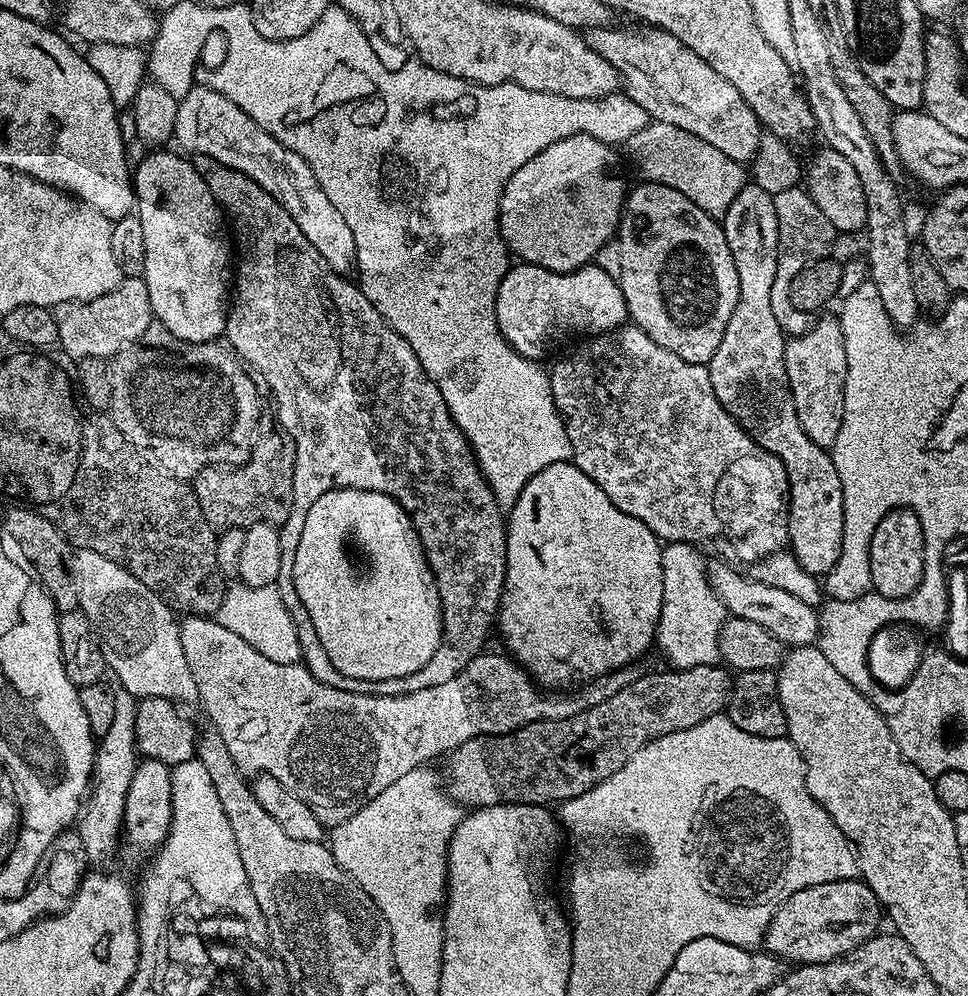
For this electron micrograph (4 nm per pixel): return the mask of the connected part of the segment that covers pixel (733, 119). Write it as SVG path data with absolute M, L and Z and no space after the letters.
M609 26L607 28L594 28L587 33L586 39L590 47L620 76L626 94L634 98L644 110L648 112L653 121L662 123L672 123L690 134L717 147L718 150L728 155L730 158L739 162L748 162L753 159L760 149L760 140L762 137L762 125L760 119L750 110L746 98L738 94L733 83L728 82L714 66L707 62L702 62L690 46L682 46L674 34L670 34L662 28L653 26L638 26L642 28L616 28Z

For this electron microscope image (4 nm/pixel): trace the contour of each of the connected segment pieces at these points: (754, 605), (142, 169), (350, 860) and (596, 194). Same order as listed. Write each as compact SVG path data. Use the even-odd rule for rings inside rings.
M728 564L711 565L708 568L708 581L718 598L724 604L724 611L729 617L746 618L746 622L758 622L766 626L774 638L786 646L806 648L817 643L820 630L820 613L813 605L794 598L790 590L782 590L768 583L767 579L755 580L752 576L743 576L736 568Z
M152 150L147 154L148 157L145 158L144 161L141 162L140 165L135 165L134 168L134 187L136 190L136 207L135 211L138 213L140 217L140 221L142 222L142 239L146 241L146 262L144 263L144 270L142 273L142 278L146 282L146 290L150 294L150 306L152 307L153 317L158 321L158 324L161 324L165 329L163 330L167 335L177 336L179 340L189 340L190 342L194 342L195 344L206 344L212 341L215 341L217 338L224 336L224 327L226 326L226 322L228 321L228 310L230 307L230 244L224 241L224 232L226 236L226 224L222 219L222 209L219 204L216 203L216 199L214 198L214 194L210 194L210 190L208 189L208 184L204 180L204 175L201 174L200 171L195 166L195 163L191 159L183 160L180 156L175 156L172 152L164 152L168 150Z
M435 767L410 770L410 774L386 786L378 798L330 832L330 847L342 870L382 910L382 918L390 926L390 938L400 936L400 954L394 954L394 962L404 978L428 978L428 958L442 958L444 922L432 920L432 906L434 914L442 914L448 886L448 843L462 819L461 805L449 798L441 773L439 776L432 768Z
M574 134L510 174L500 199L500 236L513 257L555 272L576 272L595 261L598 250L617 235L624 210L624 168L615 147Z

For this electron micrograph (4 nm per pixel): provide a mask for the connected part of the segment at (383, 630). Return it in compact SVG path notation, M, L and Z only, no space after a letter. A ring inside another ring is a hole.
M335 488L322 494L306 510L306 522L294 554L294 586L306 614L310 614L310 622L314 622L314 630L318 630L318 642L326 650L326 658L346 678L366 682L406 678L422 670L438 650L444 633L444 611L436 579L408 511L386 494L357 488Z

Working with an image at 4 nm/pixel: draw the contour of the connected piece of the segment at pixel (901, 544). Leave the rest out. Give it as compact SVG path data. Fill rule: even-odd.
M890 510L874 530L869 550L870 578L877 594L900 600L918 590L924 574L924 531L922 522L918 514L914 514L914 510Z

